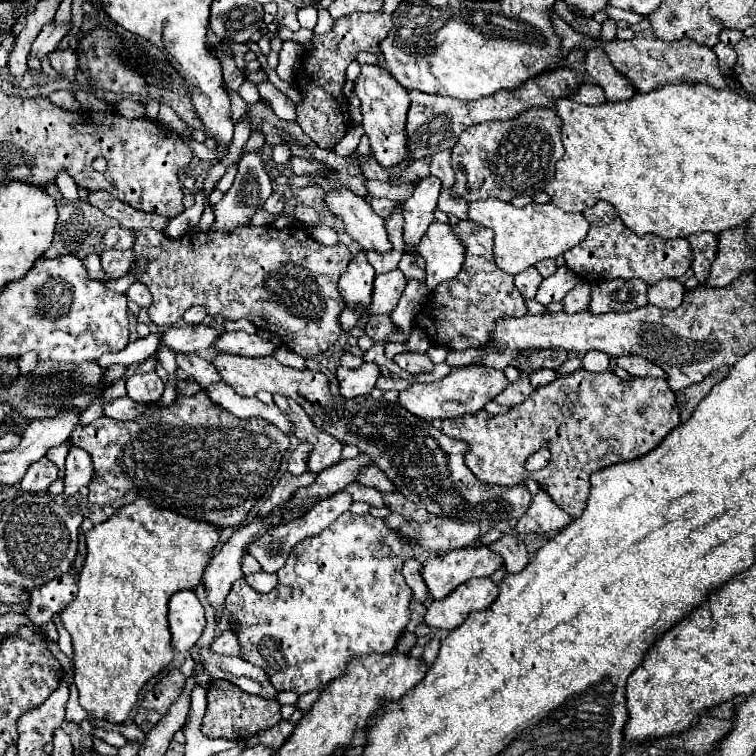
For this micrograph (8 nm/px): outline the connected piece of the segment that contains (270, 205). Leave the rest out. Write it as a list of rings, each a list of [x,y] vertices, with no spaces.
[[[273,193],[273,195],[265,201],[263,209],[265,209],[267,213],[271,213],[271,215],[279,215],[279,213],[283,211],[283,197],[277,195],[277,193]]]

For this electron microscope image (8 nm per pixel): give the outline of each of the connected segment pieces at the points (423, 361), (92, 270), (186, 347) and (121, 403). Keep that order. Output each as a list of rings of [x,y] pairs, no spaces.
[[[399,353],[393,359],[403,371],[419,375],[419,373],[431,373],[433,371],[433,363],[429,361],[429,357],[425,353]]]
[[[89,255],[89,257],[85,259],[85,267],[87,267],[91,279],[99,279],[99,281],[107,281],[107,279],[109,279],[109,277],[105,275],[101,263],[99,263],[99,255]]]
[[[203,323],[179,325],[179,327],[169,327],[163,333],[161,345],[171,347],[175,353],[197,353],[201,349],[211,349],[219,339],[219,335],[221,331]]]
[[[121,397],[121,399],[113,399],[113,401],[105,403],[103,415],[117,419],[117,421],[129,421],[129,419],[135,419],[137,415],[141,415],[147,409],[149,409],[149,405],[137,405],[129,397]]]

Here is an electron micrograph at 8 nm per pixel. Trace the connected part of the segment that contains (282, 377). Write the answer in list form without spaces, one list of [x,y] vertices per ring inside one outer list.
[[[219,353],[213,361],[213,367],[219,371],[221,381],[229,387],[233,387],[239,395],[243,397],[255,397],[257,391],[265,389],[269,393],[279,393],[285,397],[295,399],[309,417],[327,417],[323,413],[323,407],[333,407],[331,401],[331,391],[329,391],[329,381],[323,373],[319,371],[311,371],[311,369],[291,369],[281,365],[275,357],[257,357],[257,359],[249,359],[249,357],[241,357],[241,355],[231,355],[231,353]]]

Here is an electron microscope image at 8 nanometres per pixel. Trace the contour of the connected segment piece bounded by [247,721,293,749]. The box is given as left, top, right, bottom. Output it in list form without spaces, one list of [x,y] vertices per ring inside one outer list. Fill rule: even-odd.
[[[281,721],[281,723],[277,723],[275,727],[265,729],[265,731],[257,733],[257,735],[253,735],[251,739],[247,739],[247,745],[253,747],[253,745],[257,745],[257,743],[263,743],[263,745],[267,745],[267,747],[271,747],[271,749],[279,749],[279,747],[287,741],[287,737],[289,737],[291,733],[293,733],[293,725],[289,725],[287,721]]]

